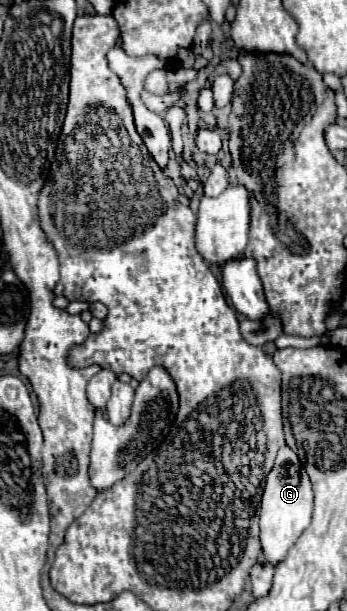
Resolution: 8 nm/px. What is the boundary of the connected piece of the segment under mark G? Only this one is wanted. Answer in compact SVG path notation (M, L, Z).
M285 445L279 449L275 465L267 475L263 497L261 497L261 511L259 511L261 545L269 563L277 565L285 557L285 551L293 547L297 535L301 535L309 527L311 511L313 511L313 489L311 489L309 475L305 473L297 453Z

